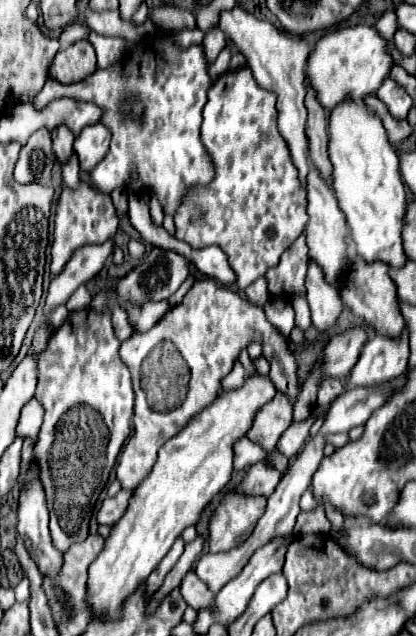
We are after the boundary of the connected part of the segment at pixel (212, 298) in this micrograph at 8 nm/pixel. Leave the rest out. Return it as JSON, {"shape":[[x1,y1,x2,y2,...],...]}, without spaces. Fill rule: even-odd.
{"shape":[[212,278,196,280,190,292,184,296,182,304,170,308,160,322,156,322,148,332,136,332,130,340,122,342,120,358,132,372,134,392,136,392,136,406,134,406,134,434,130,434,116,466,116,478,122,490,132,490,140,484,140,480,150,472,152,464,156,462,156,452,160,444,176,436,184,424,202,412,216,396,220,394,220,382,228,376,238,362,240,352,250,342,264,344,264,356,272,364,272,382,276,390,284,392,292,402,298,396,298,376,296,376,296,360,294,354,286,346,286,338,264,318,264,310,228,286,218,284],[148,352,180,352,184,362,190,366,190,382,188,392,184,398,170,400,168,410,158,412,148,404,144,390,138,390,138,376,142,360]]}

